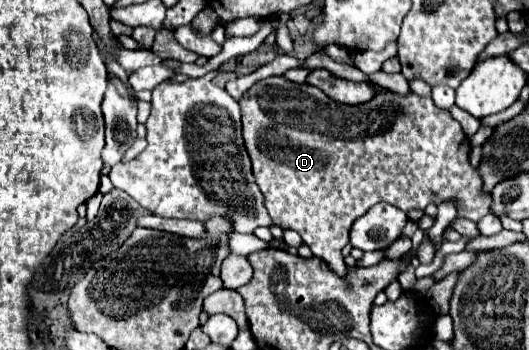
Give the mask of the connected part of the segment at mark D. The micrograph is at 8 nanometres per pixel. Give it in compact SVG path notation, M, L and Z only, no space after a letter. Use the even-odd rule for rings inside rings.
M268 76L258 80L240 98L240 110L244 144L252 158L256 184L266 196L272 222L280 228L296 230L312 254L326 260L340 276L346 272L342 248L348 244L350 226L378 202L388 202L410 212L456 196L460 216L480 222L488 214L492 200L484 196L480 176L476 176L476 168L468 162L470 142L450 110L438 108L432 98L386 92L376 94L368 104L344 106L330 100L316 86L294 84L282 76Z

